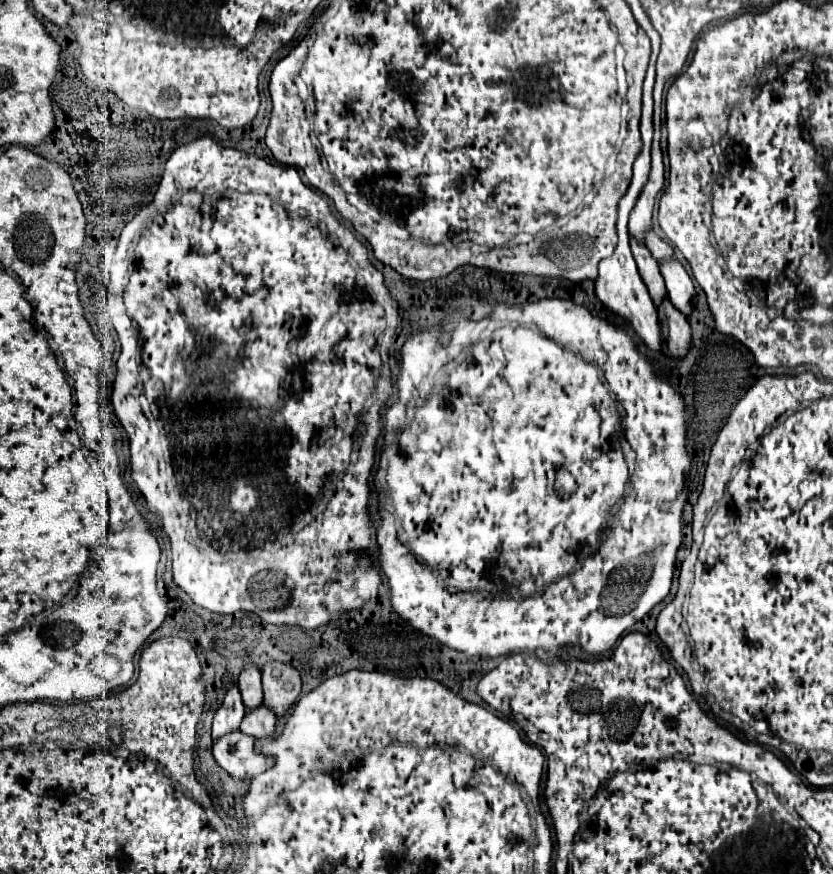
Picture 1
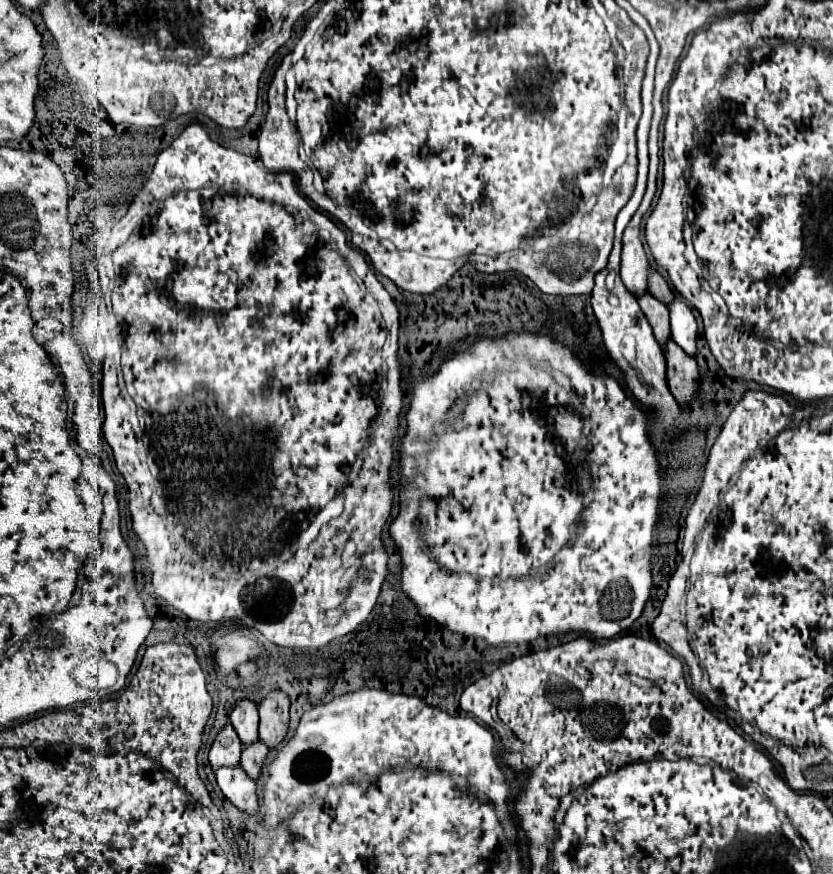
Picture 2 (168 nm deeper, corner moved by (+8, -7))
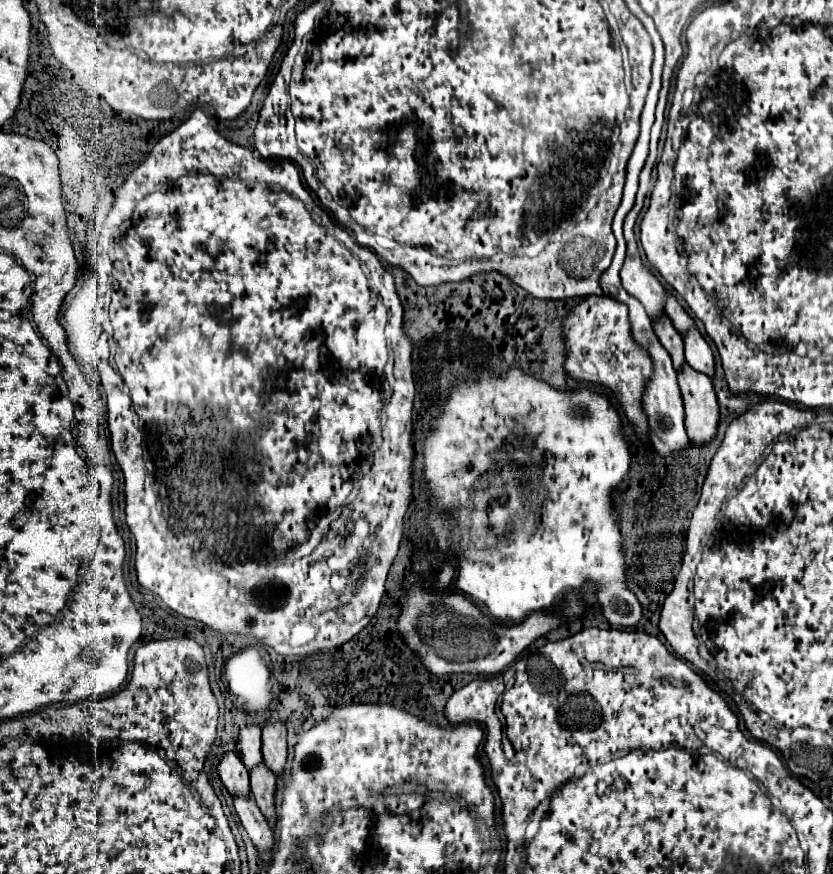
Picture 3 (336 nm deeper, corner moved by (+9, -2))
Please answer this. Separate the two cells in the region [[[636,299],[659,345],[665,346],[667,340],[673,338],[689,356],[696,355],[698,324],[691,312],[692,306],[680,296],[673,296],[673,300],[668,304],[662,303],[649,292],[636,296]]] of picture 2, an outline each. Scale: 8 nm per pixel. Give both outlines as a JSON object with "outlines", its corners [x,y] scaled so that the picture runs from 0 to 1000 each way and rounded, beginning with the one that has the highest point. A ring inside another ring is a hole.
{"outlines":[[[[774,334],[771,339],[764,339],[764,342],[777,364],[777,368],[783,374],[786,389],[791,391],[791,395],[798,396],[801,389],[806,387],[802,348],[790,344],[779,334]]],[[[808,339],[808,343],[802,347],[806,387],[827,407],[834,407],[838,371],[830,354],[831,350],[816,339]]]]}

